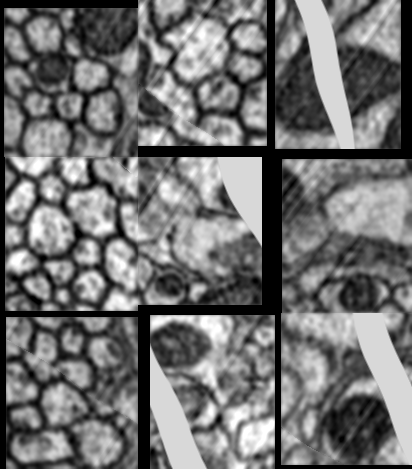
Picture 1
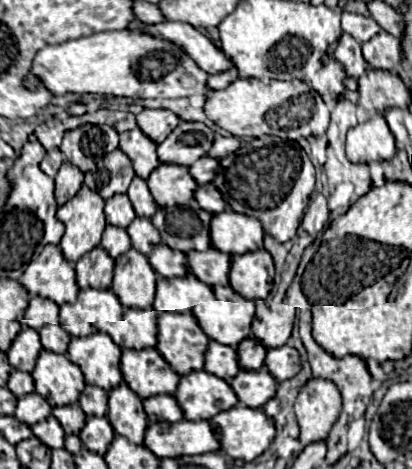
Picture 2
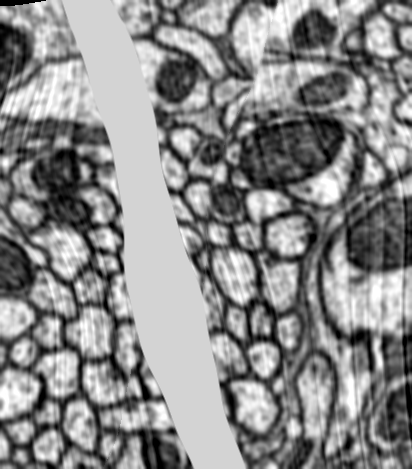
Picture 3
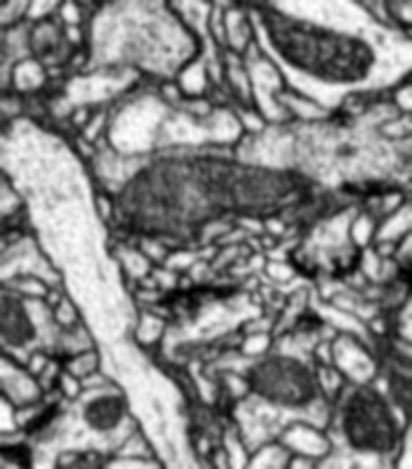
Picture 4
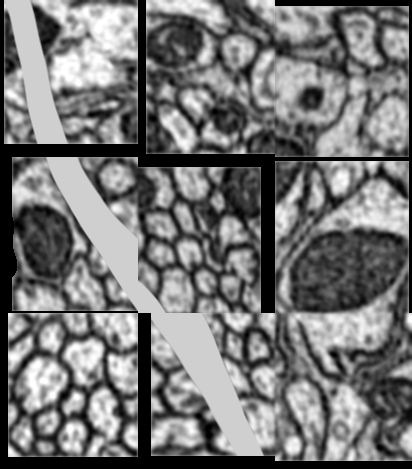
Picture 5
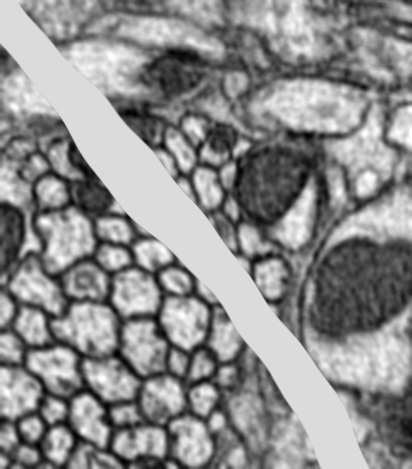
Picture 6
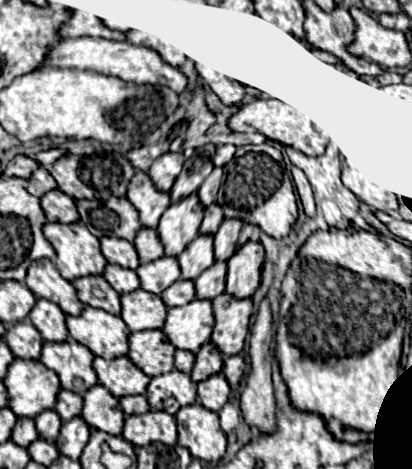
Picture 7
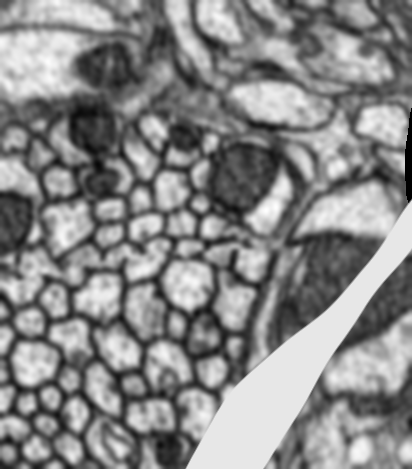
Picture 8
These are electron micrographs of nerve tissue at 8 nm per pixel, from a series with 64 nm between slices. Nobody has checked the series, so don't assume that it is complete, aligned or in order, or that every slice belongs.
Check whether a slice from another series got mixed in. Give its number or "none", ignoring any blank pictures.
4

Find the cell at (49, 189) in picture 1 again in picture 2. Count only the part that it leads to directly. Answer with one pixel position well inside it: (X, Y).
(54, 337)

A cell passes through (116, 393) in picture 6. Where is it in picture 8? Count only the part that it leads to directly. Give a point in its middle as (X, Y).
(120, 351)

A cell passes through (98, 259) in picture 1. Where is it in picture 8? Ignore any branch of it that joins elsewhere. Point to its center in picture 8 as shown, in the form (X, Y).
(69, 380)

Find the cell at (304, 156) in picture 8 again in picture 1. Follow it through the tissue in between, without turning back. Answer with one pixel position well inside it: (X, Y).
(286, 50)

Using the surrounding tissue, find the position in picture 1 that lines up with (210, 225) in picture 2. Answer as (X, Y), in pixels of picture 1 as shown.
(72, 70)

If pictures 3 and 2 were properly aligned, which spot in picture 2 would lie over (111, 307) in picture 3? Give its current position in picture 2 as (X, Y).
(115, 292)

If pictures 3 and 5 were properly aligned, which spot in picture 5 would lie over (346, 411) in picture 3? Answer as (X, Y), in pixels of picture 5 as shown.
(346, 427)

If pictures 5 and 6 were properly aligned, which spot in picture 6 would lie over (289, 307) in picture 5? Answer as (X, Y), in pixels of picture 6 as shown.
(316, 320)

